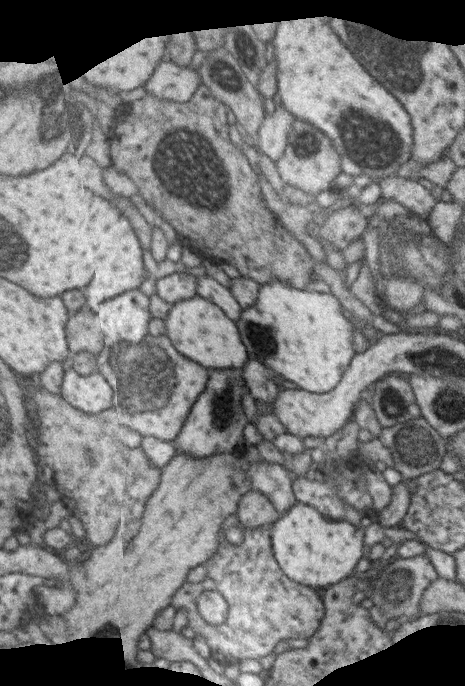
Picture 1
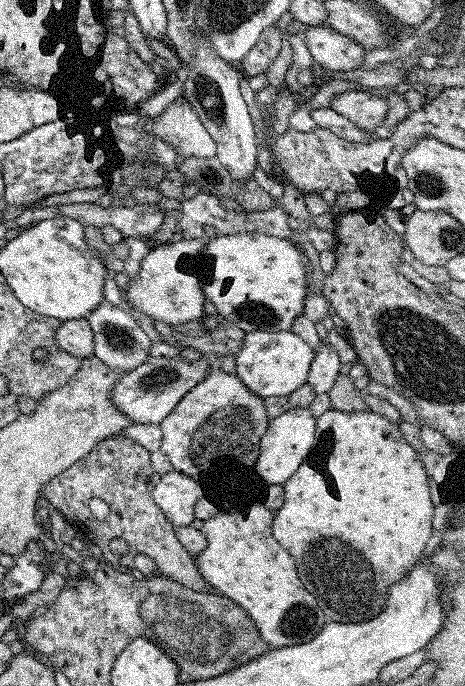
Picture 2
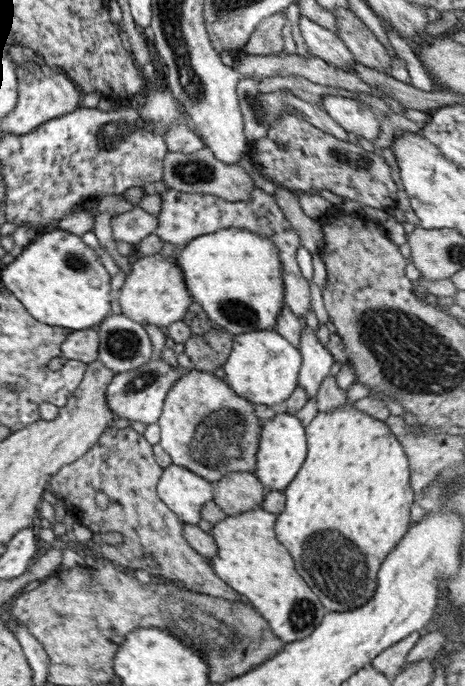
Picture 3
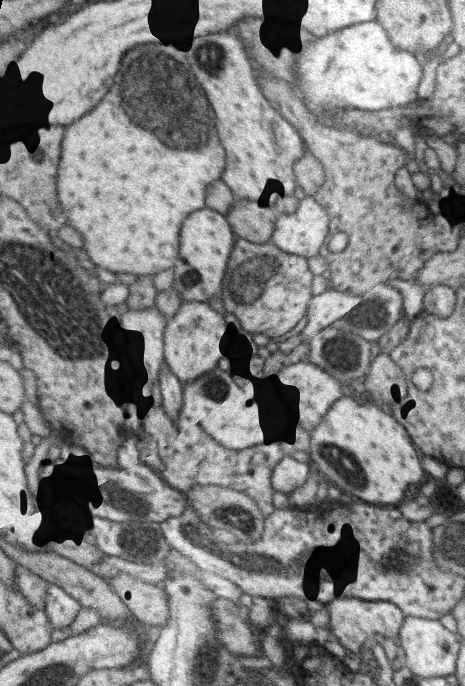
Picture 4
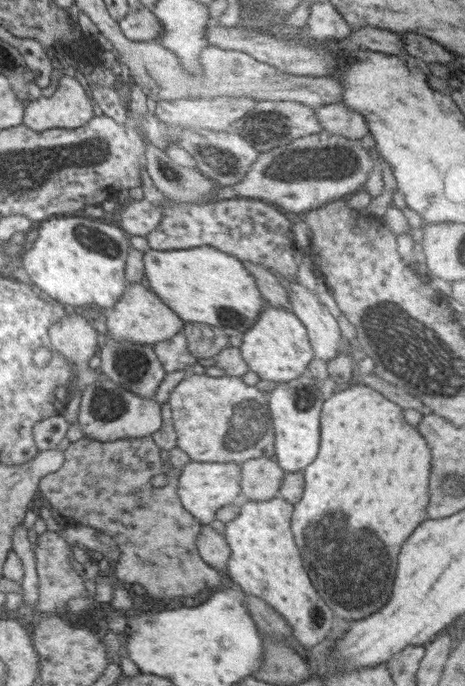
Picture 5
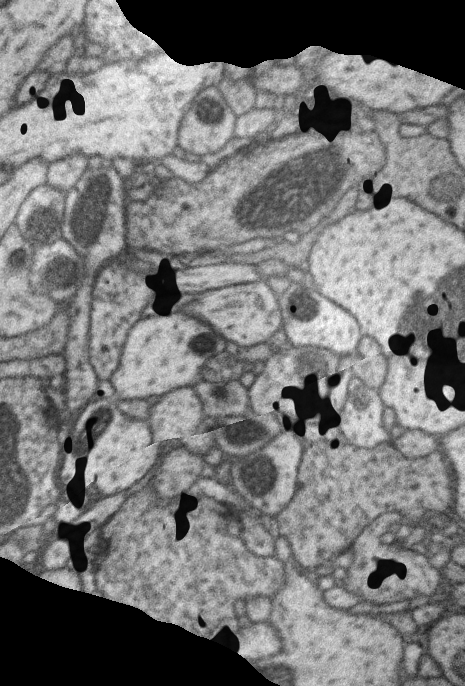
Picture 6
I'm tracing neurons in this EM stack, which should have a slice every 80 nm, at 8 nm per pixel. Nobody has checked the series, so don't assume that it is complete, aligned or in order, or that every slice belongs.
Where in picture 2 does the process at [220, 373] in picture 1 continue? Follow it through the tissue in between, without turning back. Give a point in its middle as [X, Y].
[148, 394]

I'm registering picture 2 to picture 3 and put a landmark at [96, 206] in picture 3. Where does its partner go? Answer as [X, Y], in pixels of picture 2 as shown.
[97, 200]

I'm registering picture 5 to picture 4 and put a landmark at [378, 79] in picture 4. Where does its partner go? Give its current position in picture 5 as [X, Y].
[168, 645]

